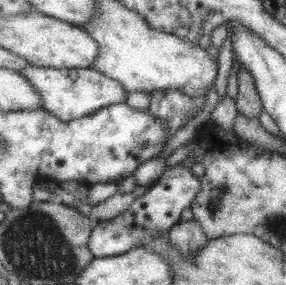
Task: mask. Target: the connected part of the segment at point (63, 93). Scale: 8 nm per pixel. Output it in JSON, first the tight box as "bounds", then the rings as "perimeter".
{"bounds":[17,66,127,121],"perimeter":[[[26,66],[18,68],[17,72],[36,90],[38,98],[42,100],[42,110],[62,121],[72,121],[93,114],[102,107],[114,103],[124,103],[127,95],[117,81],[90,67],[54,69],[52,67]]]}

